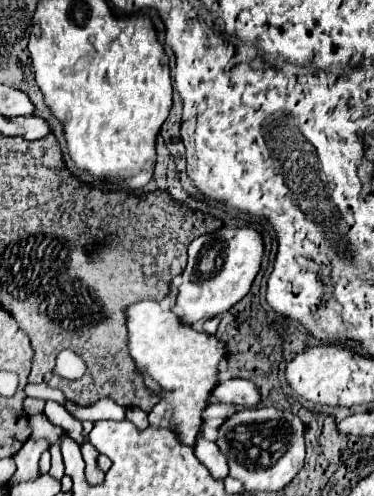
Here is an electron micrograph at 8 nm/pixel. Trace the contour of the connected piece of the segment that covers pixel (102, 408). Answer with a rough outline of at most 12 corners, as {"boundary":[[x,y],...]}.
{"boundary":[[110,399],[92,407],[66,401],[64,407],[76,419],[124,421],[126,409]]}

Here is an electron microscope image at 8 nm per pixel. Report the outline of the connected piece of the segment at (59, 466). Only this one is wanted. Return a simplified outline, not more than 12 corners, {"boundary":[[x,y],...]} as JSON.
{"boundary":[[60,445],[49,449],[51,467],[49,475],[55,479],[64,477],[64,463]]}

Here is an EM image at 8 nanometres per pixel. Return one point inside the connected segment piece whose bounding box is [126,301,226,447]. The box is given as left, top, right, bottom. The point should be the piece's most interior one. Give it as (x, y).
(179, 365)

